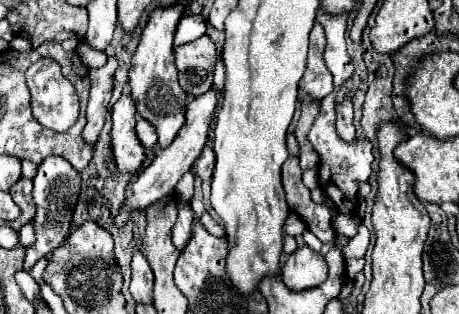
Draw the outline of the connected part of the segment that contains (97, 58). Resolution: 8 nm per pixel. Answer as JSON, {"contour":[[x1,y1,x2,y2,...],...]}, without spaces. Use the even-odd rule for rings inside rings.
{"contour":[[82,40,82,42,78,44,76,52,78,52,80,60,84,62,84,66,88,66,88,68,98,68,98,66,104,66,104,64,106,64,106,54,104,54,104,52,96,52,94,48,90,48,90,46,86,44,86,40]]}

